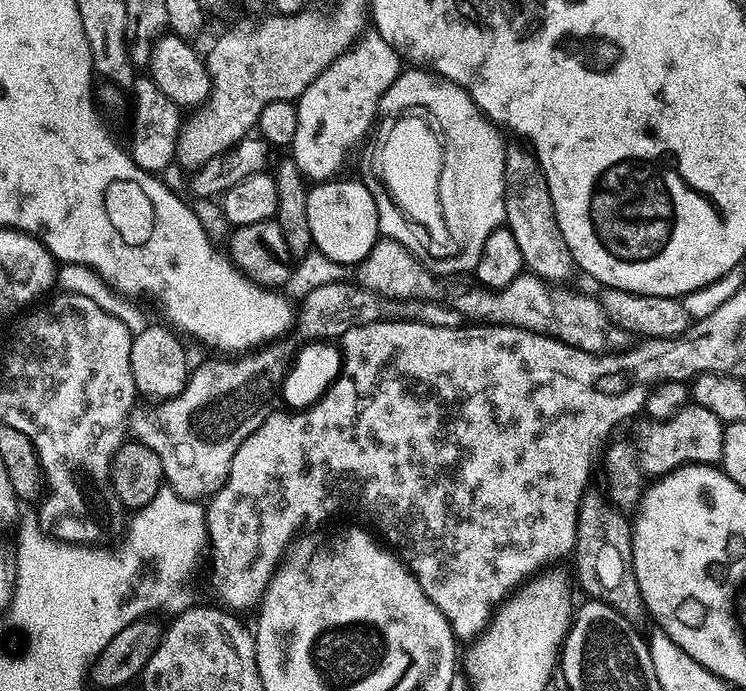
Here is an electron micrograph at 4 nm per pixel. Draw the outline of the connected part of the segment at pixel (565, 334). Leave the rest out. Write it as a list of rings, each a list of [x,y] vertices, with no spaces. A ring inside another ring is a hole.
[[[522,274],[514,278],[510,286],[501,288],[471,287],[456,300],[456,308],[465,316],[465,321],[525,328],[558,342],[566,342],[578,350],[597,354],[603,353],[605,349],[619,349],[625,343],[625,333],[608,320],[595,295],[567,292],[564,286],[553,286],[531,274]]]

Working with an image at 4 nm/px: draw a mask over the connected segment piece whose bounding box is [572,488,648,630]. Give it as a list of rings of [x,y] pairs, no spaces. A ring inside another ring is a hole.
[[[590,488],[585,492],[578,508],[575,528],[574,578],[587,597],[600,600],[617,610],[637,630],[648,624],[648,615],[642,594],[638,589],[637,576],[632,562],[632,527],[629,517],[622,513],[600,489]]]

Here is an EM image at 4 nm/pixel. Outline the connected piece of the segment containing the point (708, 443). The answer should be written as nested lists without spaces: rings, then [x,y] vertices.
[[[689,402],[677,410],[673,416],[665,420],[644,418],[639,421],[636,428],[636,452],[634,459],[640,466],[640,471],[645,477],[659,478],[681,468],[684,464],[710,464],[713,466],[721,463],[720,455],[724,449],[724,423],[718,416],[706,410],[704,406]]]

